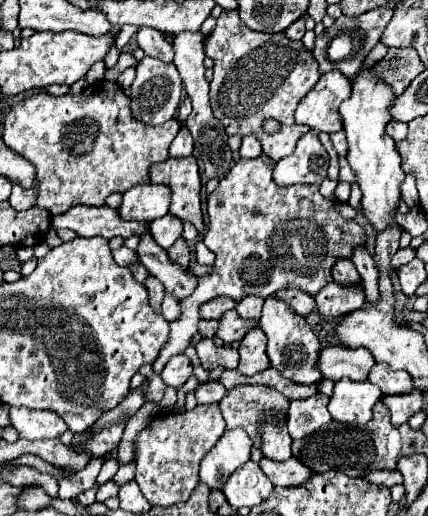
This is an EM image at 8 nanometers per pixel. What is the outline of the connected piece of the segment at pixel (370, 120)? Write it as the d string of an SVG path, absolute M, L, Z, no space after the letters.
M363 67L351 79L351 97L339 105L339 113L343 117L343 129L347 133L349 143L349 165L357 173L359 187L363 191L363 211L373 229L379 233L387 225L395 223L393 211L397 209L397 201L401 197L401 181L405 171L401 169L401 157L395 149L395 141L385 133L385 125L391 121L391 105L395 101L393 89L385 85L375 73L373 67Z

